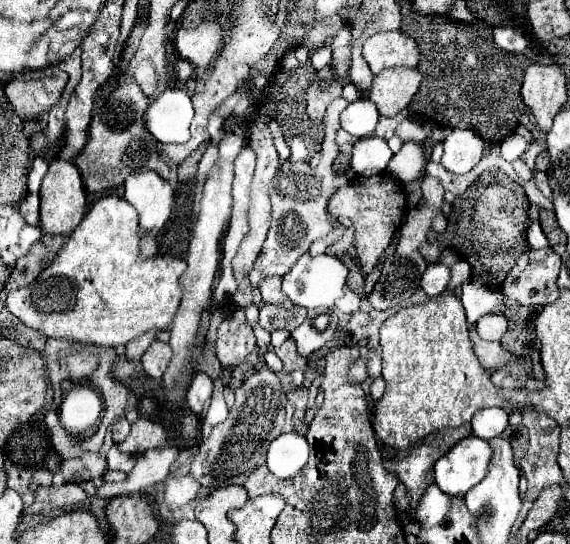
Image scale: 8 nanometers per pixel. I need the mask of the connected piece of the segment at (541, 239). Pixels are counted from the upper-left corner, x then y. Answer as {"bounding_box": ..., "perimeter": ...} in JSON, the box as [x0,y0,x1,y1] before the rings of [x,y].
{"bounding_box":[527,220,549,248],"perimeter":[[[533,220],[527,228],[527,242],[529,242],[529,248],[547,248],[549,246],[549,242],[547,242],[537,220]]]}

